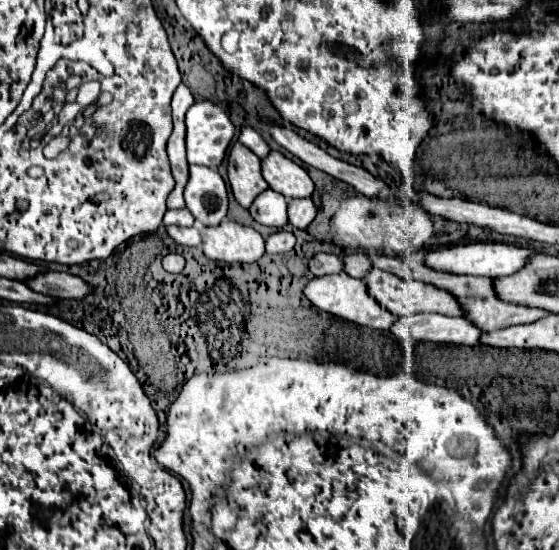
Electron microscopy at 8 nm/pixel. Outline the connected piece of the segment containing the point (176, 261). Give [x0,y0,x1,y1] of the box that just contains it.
[162,254,186,272]

